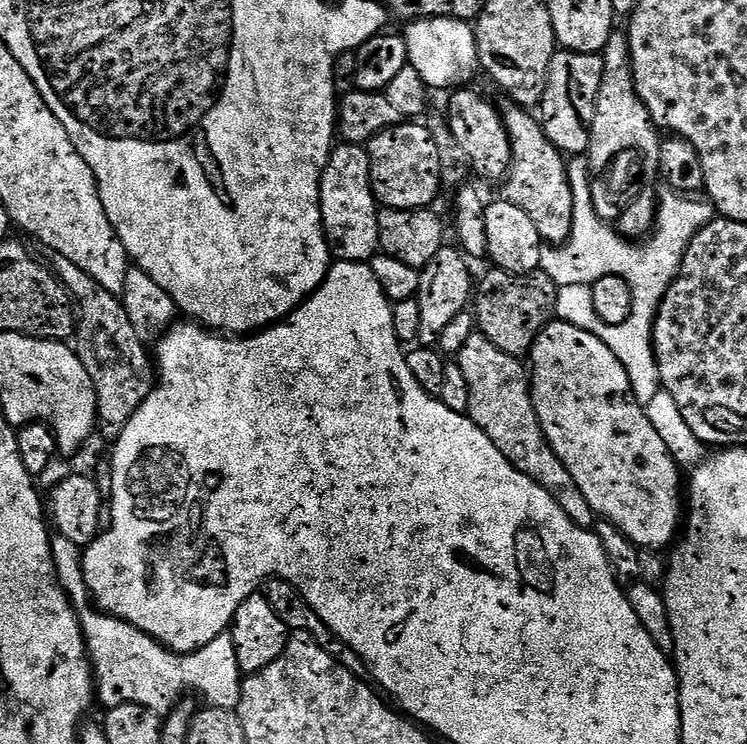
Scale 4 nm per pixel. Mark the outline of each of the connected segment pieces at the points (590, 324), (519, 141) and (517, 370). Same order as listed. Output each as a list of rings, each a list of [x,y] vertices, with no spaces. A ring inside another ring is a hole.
[[[589,285],[564,286],[559,288],[559,296],[556,299],[556,315],[559,320],[564,320],[570,325],[576,325],[580,329],[586,329],[598,337],[604,344],[610,346],[610,350],[622,362],[627,370],[627,376],[631,380],[633,399],[642,406],[647,406],[656,393],[662,390],[661,372],[658,368],[656,352],[653,342],[653,328],[656,324],[656,316],[648,316],[648,320],[636,320],[633,311],[621,324],[610,325],[596,312],[593,292]]]
[[[505,107],[502,112],[508,137],[512,139],[512,170],[506,180],[508,189],[502,192],[503,199],[522,206],[534,218],[549,245],[562,245],[572,232],[572,186],[568,181],[565,153],[557,150],[544,132],[543,123],[533,113],[532,117],[527,107],[511,107]],[[544,191],[548,191],[548,197],[544,197]]]
[[[475,334],[467,339],[458,355],[458,365],[469,384],[469,410],[467,415],[502,450],[519,472],[526,474],[538,486],[542,486],[566,510],[566,514],[580,528],[595,529],[598,517],[586,502],[586,494],[578,490],[578,482],[566,470],[566,466],[548,445],[546,434],[538,422],[536,407],[532,401],[530,372],[517,357],[506,354],[490,338]]]

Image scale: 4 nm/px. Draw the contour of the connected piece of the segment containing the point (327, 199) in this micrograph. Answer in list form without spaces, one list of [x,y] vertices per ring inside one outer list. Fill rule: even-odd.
[[[340,142],[332,149],[320,183],[320,209],[324,233],[340,260],[371,261],[380,248],[380,208],[372,192],[372,175],[367,147]]]

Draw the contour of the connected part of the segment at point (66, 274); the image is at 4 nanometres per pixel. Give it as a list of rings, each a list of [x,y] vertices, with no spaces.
[[[57,252],[51,253],[50,267],[78,305],[74,337],[76,356],[92,375],[98,402],[99,431],[104,431],[109,438],[115,438],[122,434],[126,422],[134,418],[142,402],[146,402],[146,398],[156,387],[158,372],[154,367],[153,357],[144,340],[138,338],[117,293],[106,290],[106,286],[90,278],[86,270],[74,266],[70,258],[62,258],[62,254]]]

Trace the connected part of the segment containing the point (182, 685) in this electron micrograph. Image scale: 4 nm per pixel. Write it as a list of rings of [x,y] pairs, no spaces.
[[[53,535],[52,557],[60,585],[80,615],[88,657],[92,660],[96,696],[99,703],[100,700],[104,703],[105,709],[123,704],[141,704],[155,712],[167,714],[180,703],[185,694],[192,694],[188,692],[205,696],[208,699],[205,701],[211,707],[239,709],[242,673],[231,635],[214,638],[214,642],[196,652],[173,652],[138,626],[93,607],[84,577],[81,545],[70,542],[70,538],[65,536]]]

